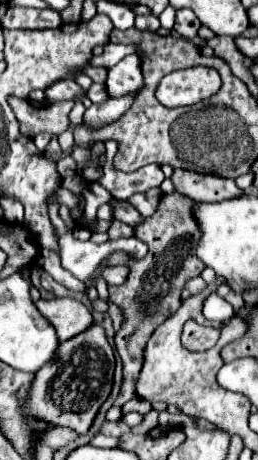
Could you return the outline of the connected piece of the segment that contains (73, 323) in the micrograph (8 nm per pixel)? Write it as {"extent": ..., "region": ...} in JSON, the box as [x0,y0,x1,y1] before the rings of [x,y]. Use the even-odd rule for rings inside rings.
{"extent":[35,298,93,342],"region":[[[73,298],[37,300],[35,306],[51,322],[61,342],[69,340],[73,334],[87,330],[93,324],[93,316],[87,310],[87,306]]]}

